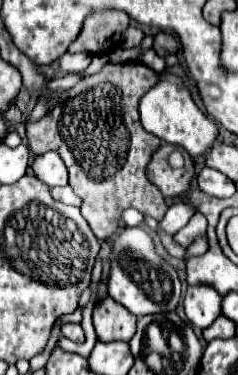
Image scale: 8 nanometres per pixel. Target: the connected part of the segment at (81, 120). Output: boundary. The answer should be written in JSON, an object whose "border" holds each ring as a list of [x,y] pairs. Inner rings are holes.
{"border":[[[106,63],[102,71],[84,77],[68,93],[64,91],[58,105],[40,121],[26,125],[30,151],[34,155],[44,155],[52,149],[60,153],[70,173],[70,187],[84,201],[82,215],[98,241],[114,235],[118,217],[128,207],[156,221],[160,221],[168,209],[164,195],[146,177],[146,163],[162,141],[144,131],[138,117],[140,97],[158,81],[160,73],[142,63]]]}

